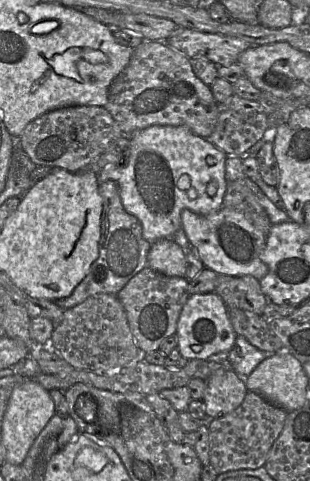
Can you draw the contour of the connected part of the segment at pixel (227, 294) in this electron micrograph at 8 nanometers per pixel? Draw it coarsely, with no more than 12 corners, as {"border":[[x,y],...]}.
{"border":[[218,274],[228,308],[264,314],[269,301],[250,275]]}

